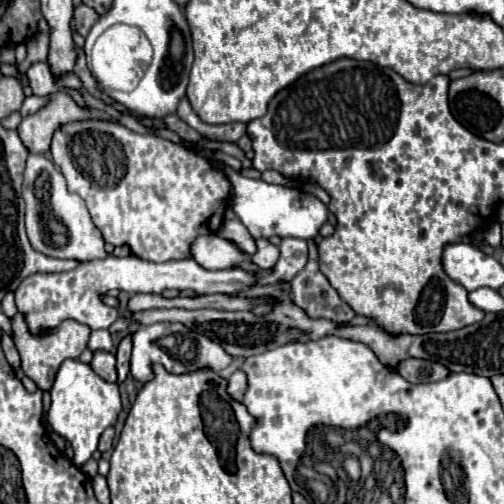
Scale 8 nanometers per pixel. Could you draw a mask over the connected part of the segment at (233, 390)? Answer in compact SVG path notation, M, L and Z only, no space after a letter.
M235 371L231 377L229 377L229 395L237 401L243 399L243 395L247 393L247 375L243 371Z

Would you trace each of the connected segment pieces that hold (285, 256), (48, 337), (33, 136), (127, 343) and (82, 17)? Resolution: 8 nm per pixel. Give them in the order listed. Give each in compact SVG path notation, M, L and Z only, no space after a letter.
M283 239L281 245L281 257L277 265L257 281L256 286L275 283L275 281L291 281L301 271L308 261L308 244L305 239Z
M19 311L11 317L11 331L13 331L15 347L17 347L19 355L21 355L21 369L43 391L49 391L59 365L67 357L79 357L81 355L81 351L87 347L89 333L91 333L91 329L87 325L75 323L73 319L65 319L55 331L43 331L43 335L31 335L31 331L27 327L27 319L23 319L23 315L19 315Z
M57 91L51 97L51 103L39 109L35 115L29 115L17 127L19 139L31 153L47 153L53 131L63 123L77 121L77 119L113 119L103 111L83 111L77 103L63 91Z
M125 337L117 349L117 383L123 383L129 375L129 357L131 357L131 337Z
M83 3L75 7L75 27L81 31L83 37L89 35L91 23L95 23L95 19L99 19L99 15L95 13L95 9L91 9L91 7L83 5Z

